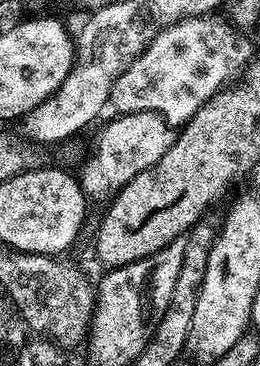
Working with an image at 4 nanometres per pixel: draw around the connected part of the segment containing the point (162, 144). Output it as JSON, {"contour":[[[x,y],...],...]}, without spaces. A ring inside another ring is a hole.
{"contour":[[[148,111],[138,114],[120,114],[113,116],[104,127],[96,134],[92,142],[92,151],[88,159],[80,166],[78,181],[80,189],[84,191],[85,199],[103,203],[111,199],[134,176],[146,172],[172,146],[174,141],[173,129],[165,122],[160,115]]]}

